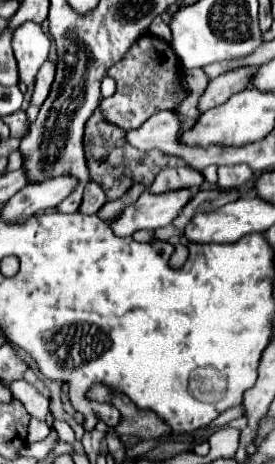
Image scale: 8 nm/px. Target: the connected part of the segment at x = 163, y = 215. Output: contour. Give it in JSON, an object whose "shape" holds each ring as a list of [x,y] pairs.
{"shape":[[[187,189],[161,195],[151,195],[149,191],[143,191],[143,195],[133,205],[123,209],[123,213],[107,225],[117,237],[131,237],[139,229],[161,229],[179,215],[189,197],[191,193]]]}

